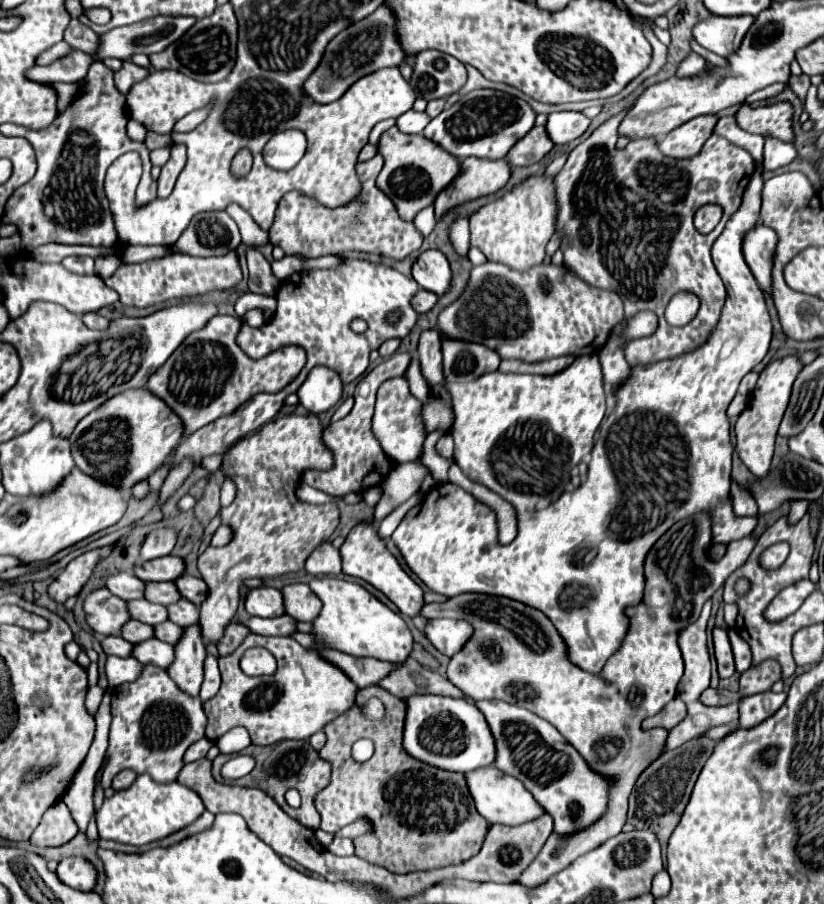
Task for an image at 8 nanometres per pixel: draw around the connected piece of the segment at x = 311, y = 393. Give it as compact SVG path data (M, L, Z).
M326 366L312 368L304 384L298 388L300 404L312 414L330 410L332 406L338 404L340 396L342 396L342 380L334 370Z

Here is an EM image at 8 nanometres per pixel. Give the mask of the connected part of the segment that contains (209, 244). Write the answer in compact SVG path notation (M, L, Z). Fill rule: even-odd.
M200 212L172 246L172 252L192 256L224 256L240 244L236 222L224 212Z

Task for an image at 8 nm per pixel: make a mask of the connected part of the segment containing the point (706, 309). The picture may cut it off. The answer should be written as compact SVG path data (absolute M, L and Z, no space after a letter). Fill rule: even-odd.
M628 108L608 118L606 122L602 122L584 142L580 142L570 152L568 162L556 176L556 198L558 198L556 228L564 232L564 238L560 244L564 252L564 264L588 284L618 292L626 306L626 320L640 310L652 310L658 314L660 326L656 334L652 334L650 338L632 340L624 346L628 364L644 366L644 364L652 364L652 362L660 362L672 356L686 354L694 350L694 346L698 348L700 344L706 342L708 334L718 324L720 310L726 300L726 288L712 264L710 248L714 240L720 236L720 232L724 230L726 220L740 206L742 194L750 182L750 176L756 164L746 150L734 146L732 142L728 142L726 138L720 138L718 134L712 134L706 140L704 150L700 150L696 158L684 158L684 160L674 160L674 158L660 154L654 138L632 140L628 146L618 149L614 146L618 138L616 132L626 112ZM704 204L718 204L724 210L718 228L714 228L712 234L706 234L706 236L700 234L692 224L694 212ZM682 290L694 292L700 298L702 306L690 324L682 328L674 328L666 322L664 310L670 298Z

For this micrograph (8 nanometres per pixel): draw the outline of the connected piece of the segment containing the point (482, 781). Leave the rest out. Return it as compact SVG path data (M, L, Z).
M486 766L486 768L480 768L480 770L466 772L464 778L468 782L468 790L470 790L472 798L474 798L478 814L484 816L490 824L500 822L500 824L516 826L516 824L534 820L534 818L544 814L540 804L532 798L532 794L524 788L524 784L518 778L514 778L514 776L506 774L506 772L500 772L494 766Z

